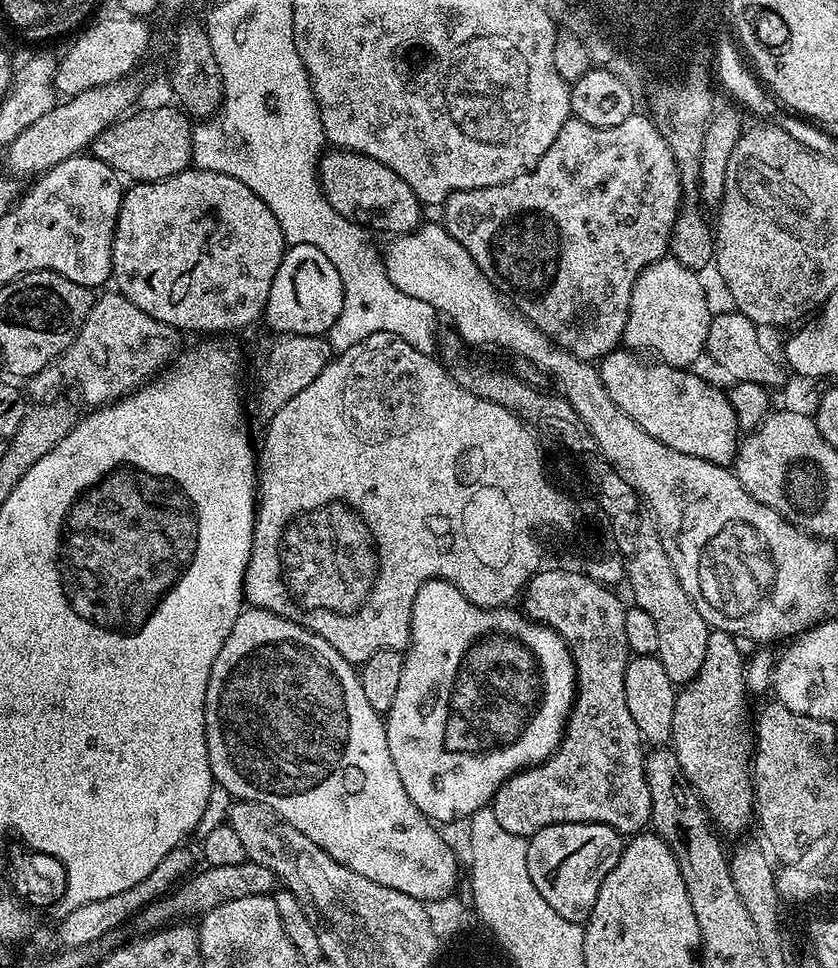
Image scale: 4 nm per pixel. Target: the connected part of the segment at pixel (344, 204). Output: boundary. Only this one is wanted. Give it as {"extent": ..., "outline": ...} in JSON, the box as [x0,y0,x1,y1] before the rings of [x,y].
{"extent":[318,150,422,234],"outline":[[[328,150],[318,165],[320,189],[334,210],[365,230],[391,234],[410,233],[422,224],[420,200],[410,186],[390,166],[378,162],[361,152]]]}

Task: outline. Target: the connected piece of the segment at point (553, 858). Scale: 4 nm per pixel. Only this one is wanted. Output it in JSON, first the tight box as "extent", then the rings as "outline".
{"extent":[526,824,624,922],"outline":[[[555,824],[530,837],[526,866],[530,866],[530,879],[538,894],[550,902],[550,910],[558,910],[567,920],[584,922],[606,874],[614,870],[624,846],[621,833],[605,824]]]}

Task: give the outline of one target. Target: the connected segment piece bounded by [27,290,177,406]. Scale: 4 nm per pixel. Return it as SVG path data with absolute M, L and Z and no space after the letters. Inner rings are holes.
M111 291L105 296L97 295L93 299L90 314L86 314L71 346L55 362L27 381L29 393L32 391L36 396L48 396L63 380L73 380L80 387L81 398L92 404L88 406L103 406L147 384L173 359L172 351L176 348L177 333L167 324L158 322L150 318L150 314L138 310L138 306L134 306L134 302L120 295L119 291Z

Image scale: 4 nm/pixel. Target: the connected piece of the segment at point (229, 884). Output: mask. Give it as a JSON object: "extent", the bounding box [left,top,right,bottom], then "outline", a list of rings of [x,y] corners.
{"extent":[138,859,278,930],"outline":[[[249,859],[244,860],[238,865],[218,866],[217,868],[208,866],[204,870],[205,872],[197,871],[195,874],[189,875],[187,880],[181,883],[170,895],[144,908],[138,916],[138,921],[140,920],[140,924],[144,927],[144,930],[158,930],[167,922],[173,921],[170,919],[174,916],[180,916],[176,918],[186,918],[188,914],[196,916],[209,912],[209,910],[217,908],[220,904],[234,902],[234,898],[267,896],[275,893],[278,888],[275,874],[270,870],[266,870],[266,866],[258,866],[254,861]]]}

